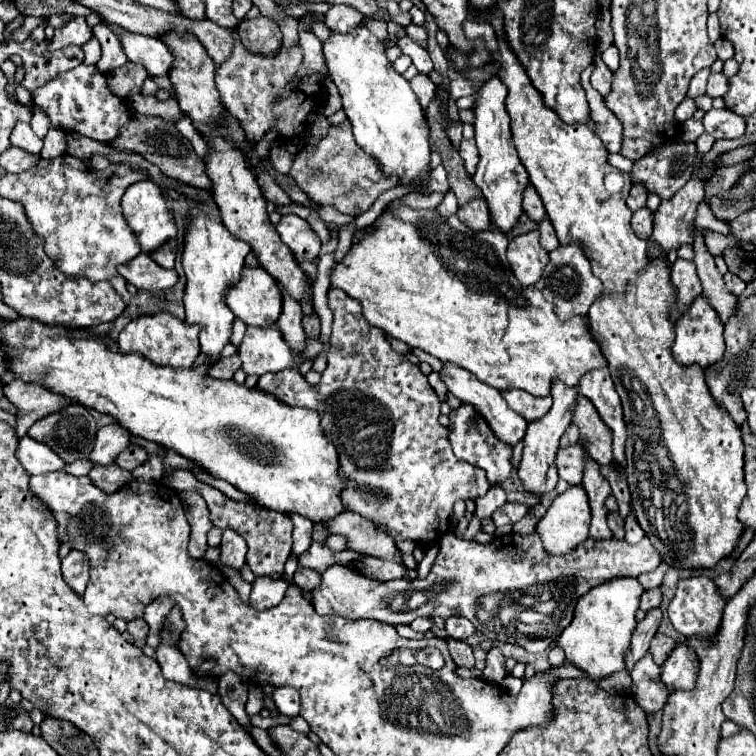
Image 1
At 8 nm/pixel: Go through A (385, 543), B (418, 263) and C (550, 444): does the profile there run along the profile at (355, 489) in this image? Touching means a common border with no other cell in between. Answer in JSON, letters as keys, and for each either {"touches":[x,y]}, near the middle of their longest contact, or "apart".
{"A":{"touches":[373,522]},"B":{"touches":[361,308]},"C":"apart"}

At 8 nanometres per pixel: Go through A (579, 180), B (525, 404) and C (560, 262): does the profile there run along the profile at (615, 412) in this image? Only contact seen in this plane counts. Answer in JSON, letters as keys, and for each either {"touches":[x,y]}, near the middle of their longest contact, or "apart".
{"A":{"touches":[622,412]},"B":"apart","C":"apart"}

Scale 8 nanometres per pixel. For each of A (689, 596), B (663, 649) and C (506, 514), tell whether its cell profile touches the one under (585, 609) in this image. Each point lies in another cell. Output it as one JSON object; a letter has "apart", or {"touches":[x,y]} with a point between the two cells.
{"A":"apart","B":"apart","C":"apart"}

